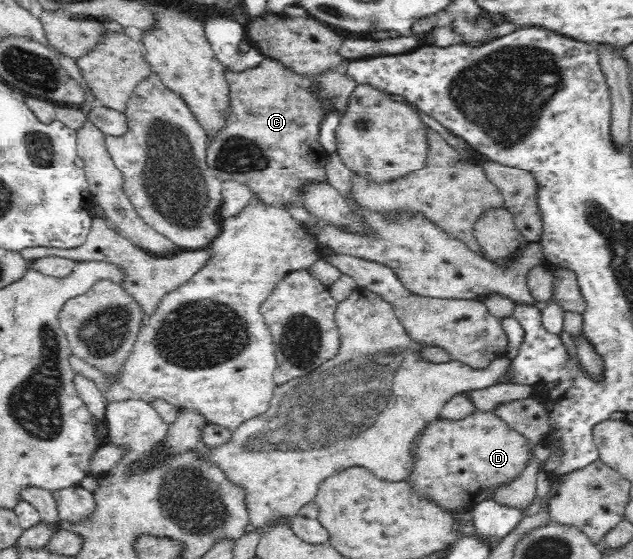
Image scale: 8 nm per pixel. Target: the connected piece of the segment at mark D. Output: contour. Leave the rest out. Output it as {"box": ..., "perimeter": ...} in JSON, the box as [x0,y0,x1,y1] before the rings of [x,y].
{"box":[405,410,534,511],"perimeter":[[[474,410],[468,417],[464,417],[459,420],[450,420],[448,418],[436,418],[431,421],[415,438],[413,441],[413,446],[411,447],[411,453],[415,455],[413,459],[413,468],[411,472],[407,475],[405,481],[407,481],[413,490],[420,496],[426,497],[427,499],[433,499],[437,501],[435,504],[443,507],[446,511],[454,511],[454,509],[460,509],[460,507],[470,507],[473,509],[474,505],[482,503],[482,501],[488,501],[488,499],[495,499],[496,489],[500,489],[500,485],[508,485],[512,483],[518,475],[522,475],[522,471],[526,469],[528,461],[532,459],[532,452],[530,452],[530,447],[533,448],[534,443],[532,443],[528,438],[524,437],[521,433],[518,433],[515,429],[512,429],[498,414],[494,412],[485,412],[480,410]]]}

